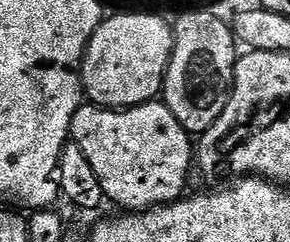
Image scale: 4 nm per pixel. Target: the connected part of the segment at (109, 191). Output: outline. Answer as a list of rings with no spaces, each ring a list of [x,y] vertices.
[[[162,101],[142,103],[139,107],[129,107],[122,111],[112,111],[109,107],[84,105],[77,109],[71,119],[71,139],[89,157],[89,165],[101,181],[101,189],[108,200],[111,199],[127,213],[152,211],[155,207],[165,207],[169,203],[178,203],[184,198],[187,178],[193,167],[193,139],[187,130],[173,117],[173,113]]]

